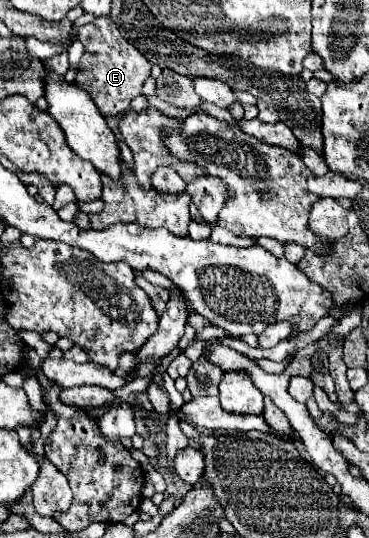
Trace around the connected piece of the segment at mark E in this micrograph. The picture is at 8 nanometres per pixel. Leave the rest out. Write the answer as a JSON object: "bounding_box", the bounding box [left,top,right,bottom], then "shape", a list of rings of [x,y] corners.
{"bounding_box":[76,17,150,117],"shape":[[[100,17],[94,19],[94,23],[82,25],[78,29],[78,41],[84,45],[84,55],[78,63],[76,85],[88,91],[104,117],[128,111],[130,101],[140,95],[144,81],[150,77],[148,59],[120,35],[110,17]]]}

